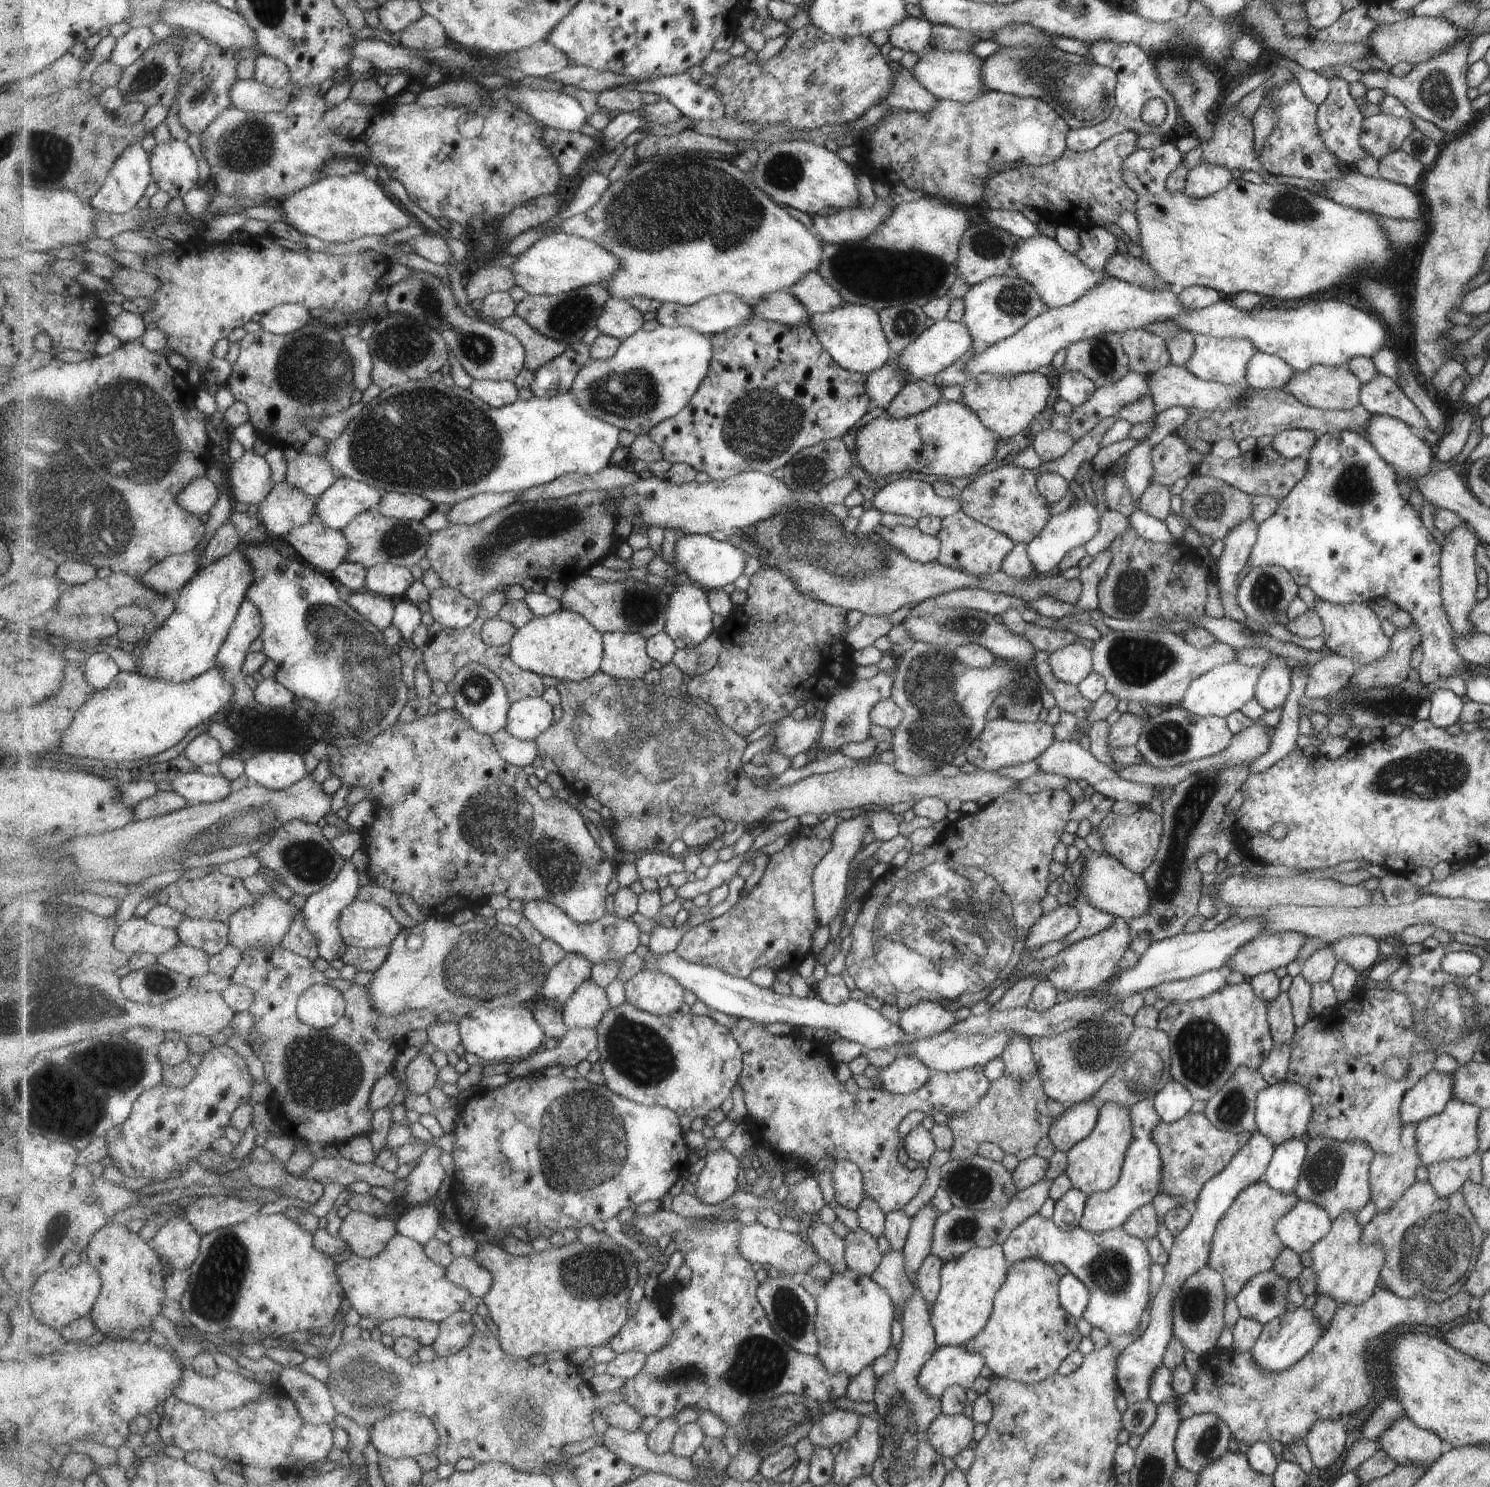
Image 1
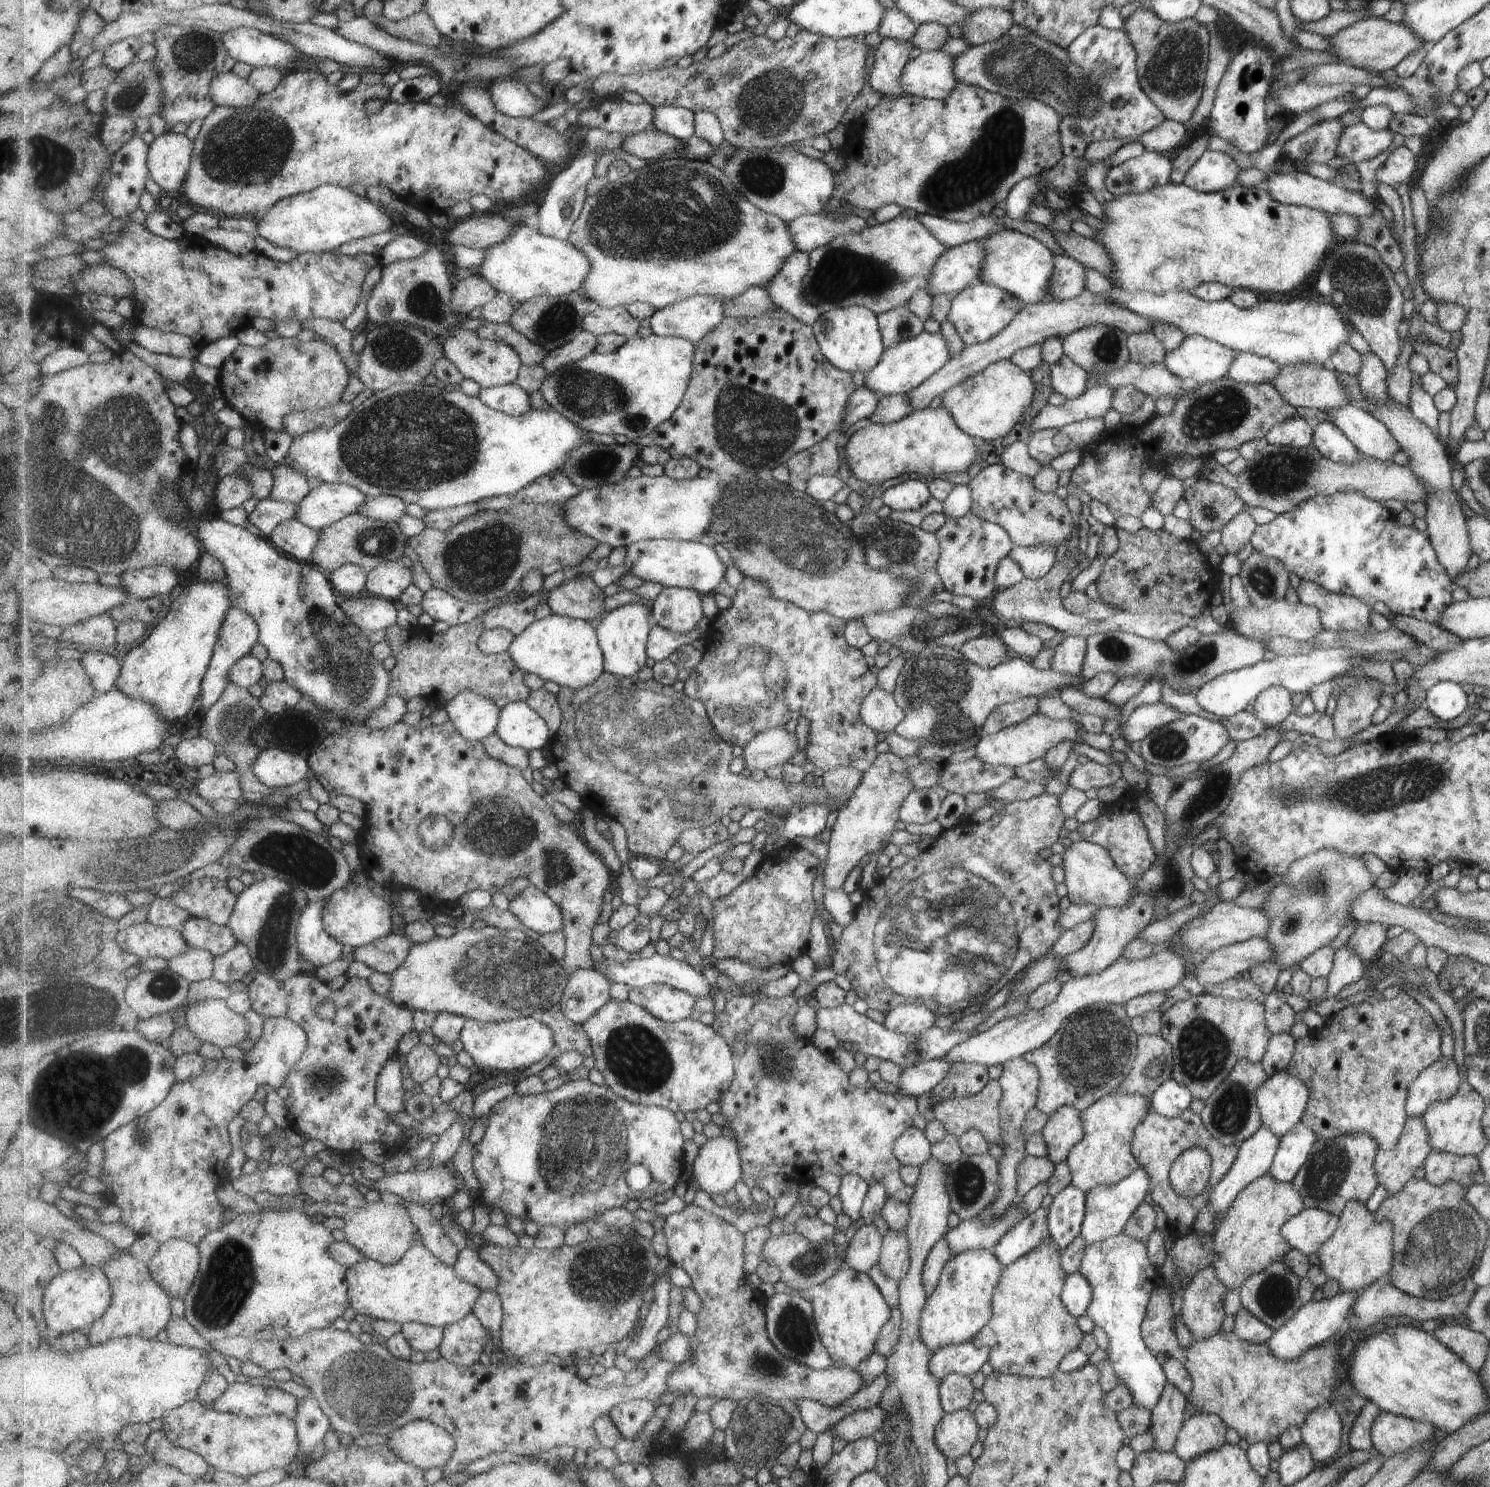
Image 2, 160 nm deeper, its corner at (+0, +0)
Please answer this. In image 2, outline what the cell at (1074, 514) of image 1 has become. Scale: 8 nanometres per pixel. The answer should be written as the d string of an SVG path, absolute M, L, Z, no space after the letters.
M1013 545L1006 554L1020 566L1024 578L1038 579L1053 567L1056 545L1031 545L1018 547Z

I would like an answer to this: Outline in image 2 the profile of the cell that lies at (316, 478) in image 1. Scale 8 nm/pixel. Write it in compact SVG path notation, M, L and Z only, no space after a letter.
M282 462L275 465L273 474L275 474L275 486L273 485L270 498L296 505L323 484L321 481L308 479L298 469Z

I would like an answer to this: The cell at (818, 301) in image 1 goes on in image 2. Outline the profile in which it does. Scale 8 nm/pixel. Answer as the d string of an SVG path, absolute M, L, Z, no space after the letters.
M795 251L783 263L781 272L764 287L770 292L779 310L790 312L808 325L814 325L821 316L816 304L807 301L802 294L802 280L810 267L810 253Z

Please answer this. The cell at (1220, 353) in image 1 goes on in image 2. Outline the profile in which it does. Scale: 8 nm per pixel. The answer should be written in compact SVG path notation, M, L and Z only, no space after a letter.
M1187 335L1173 351L1166 351L1161 364L1181 380L1200 385L1226 376L1238 351L1199 335Z

